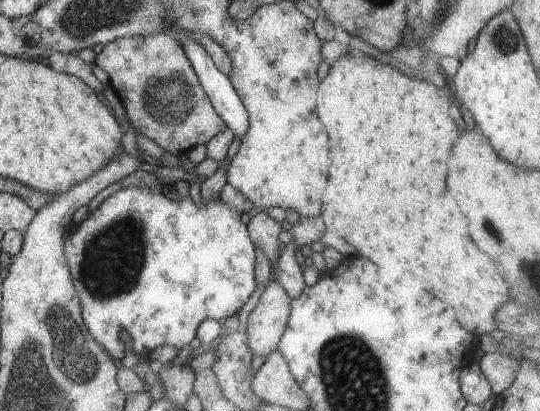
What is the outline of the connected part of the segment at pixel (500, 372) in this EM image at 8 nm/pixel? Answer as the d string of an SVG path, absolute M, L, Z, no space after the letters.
M504 352L485 353L479 365L484 376L490 381L494 394L497 395L514 382L518 371L521 369L520 358Z

